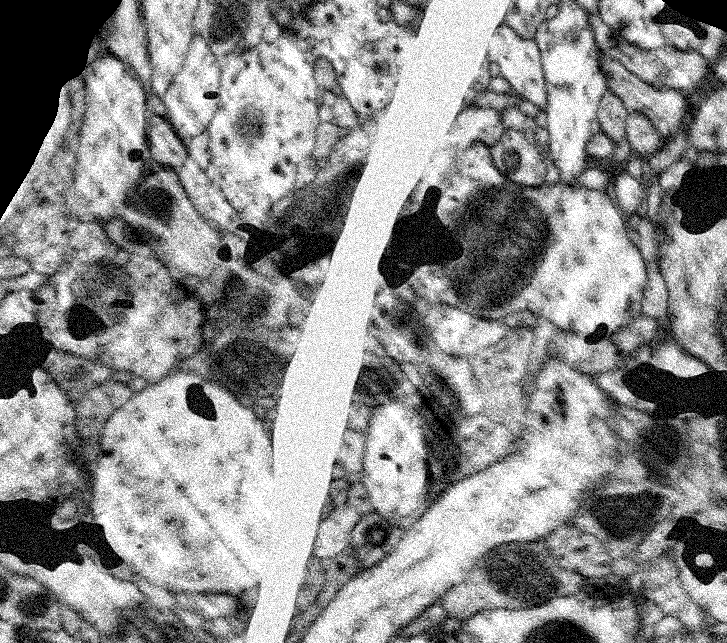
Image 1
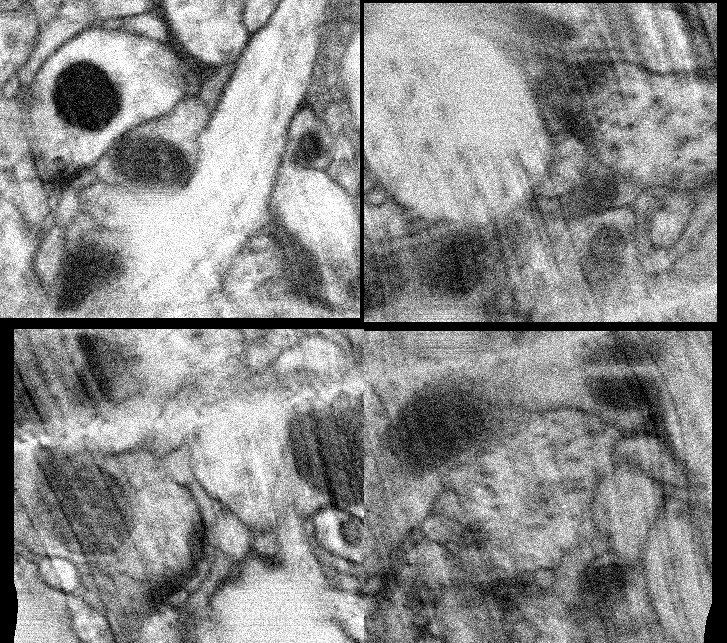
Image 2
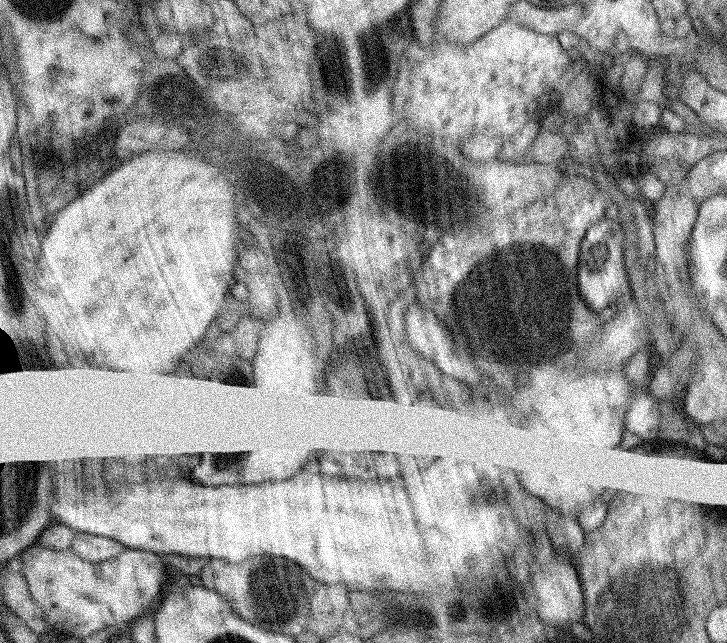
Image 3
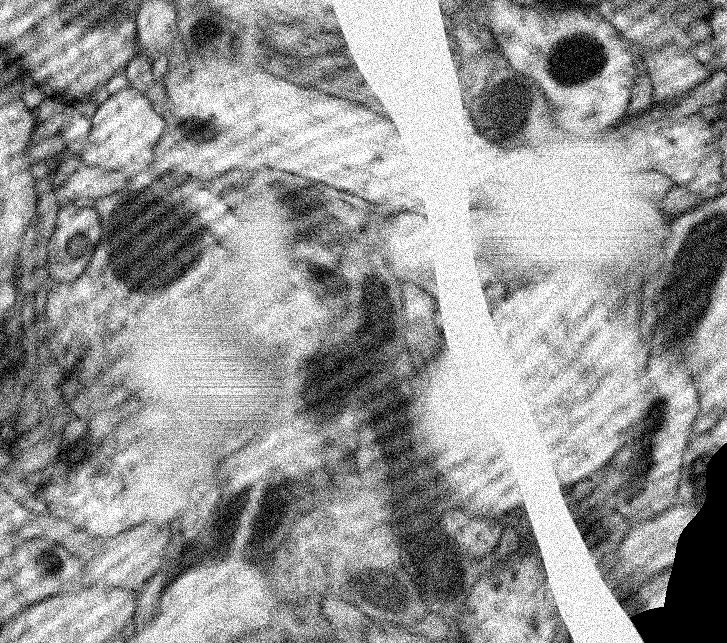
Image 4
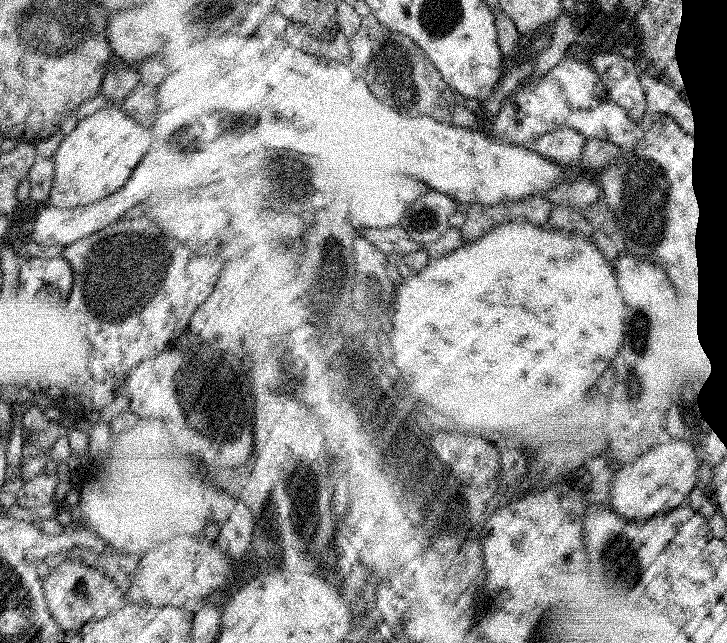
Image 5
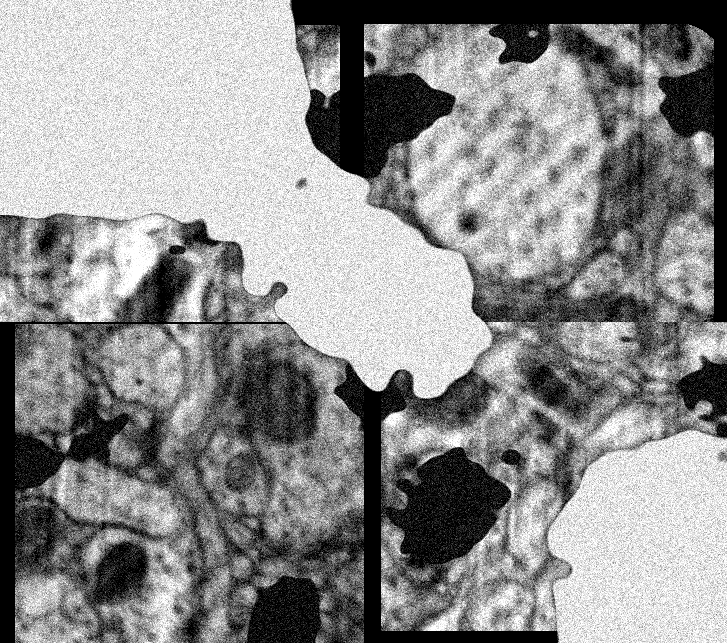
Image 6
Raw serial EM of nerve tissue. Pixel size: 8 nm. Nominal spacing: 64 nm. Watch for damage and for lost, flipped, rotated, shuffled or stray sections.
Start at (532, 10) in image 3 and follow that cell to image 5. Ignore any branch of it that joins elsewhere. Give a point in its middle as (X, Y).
(121, 568)

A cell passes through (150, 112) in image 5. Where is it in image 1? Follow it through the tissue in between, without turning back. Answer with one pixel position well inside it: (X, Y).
(585, 356)

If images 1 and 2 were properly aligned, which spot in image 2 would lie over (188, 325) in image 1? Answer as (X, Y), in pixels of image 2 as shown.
(512, 289)

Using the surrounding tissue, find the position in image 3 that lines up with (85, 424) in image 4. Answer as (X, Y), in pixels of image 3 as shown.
(542, 128)

